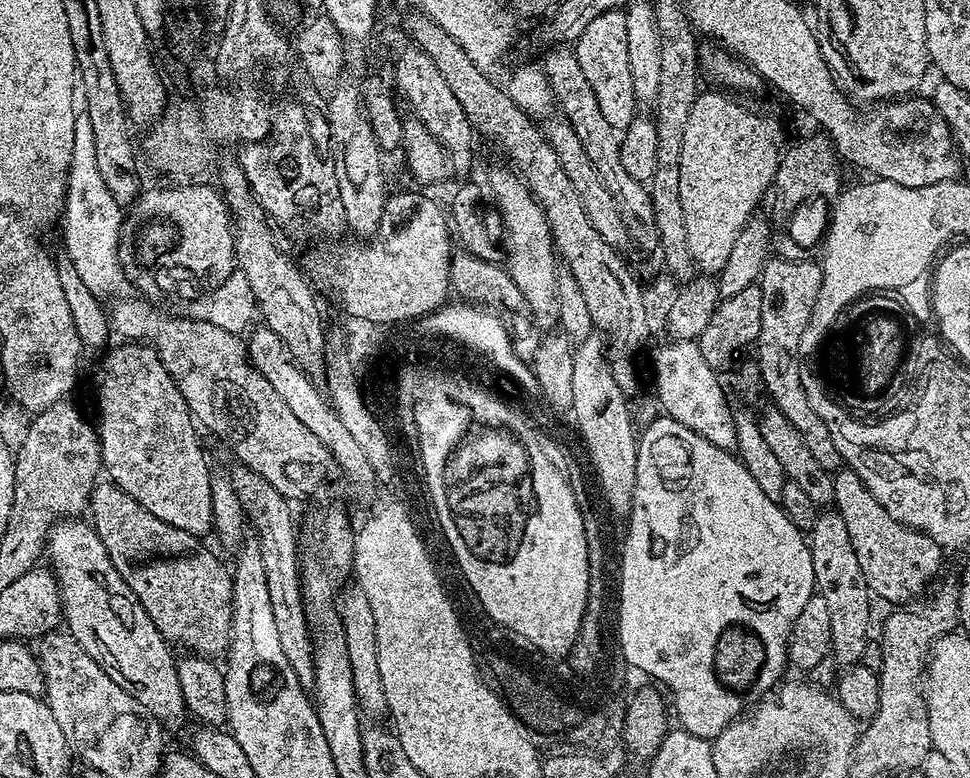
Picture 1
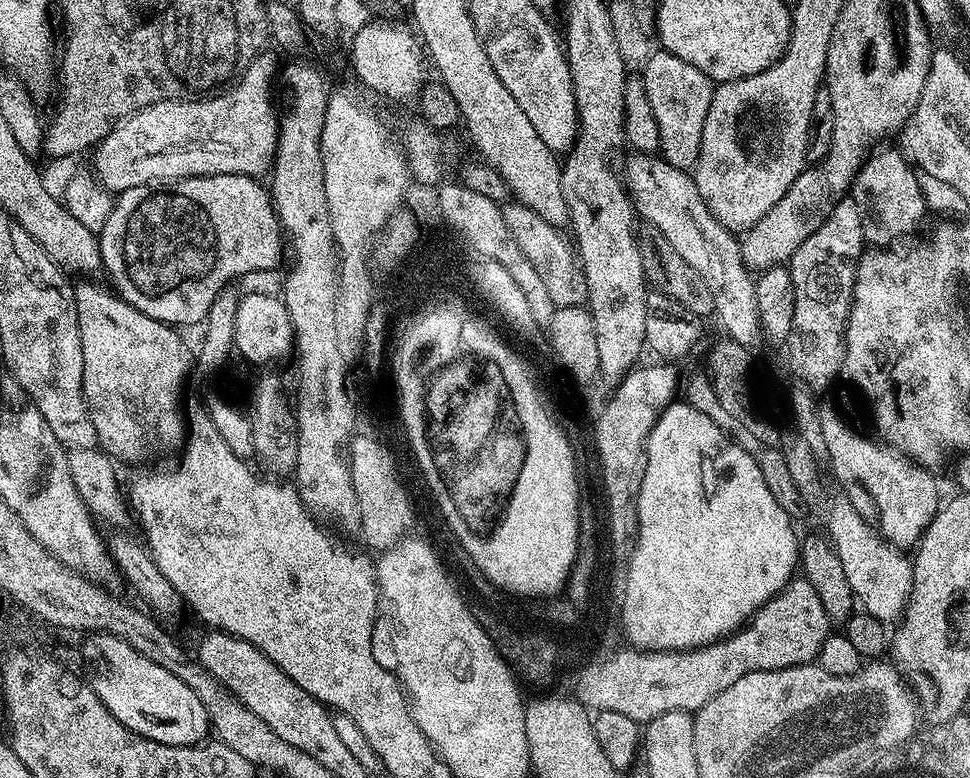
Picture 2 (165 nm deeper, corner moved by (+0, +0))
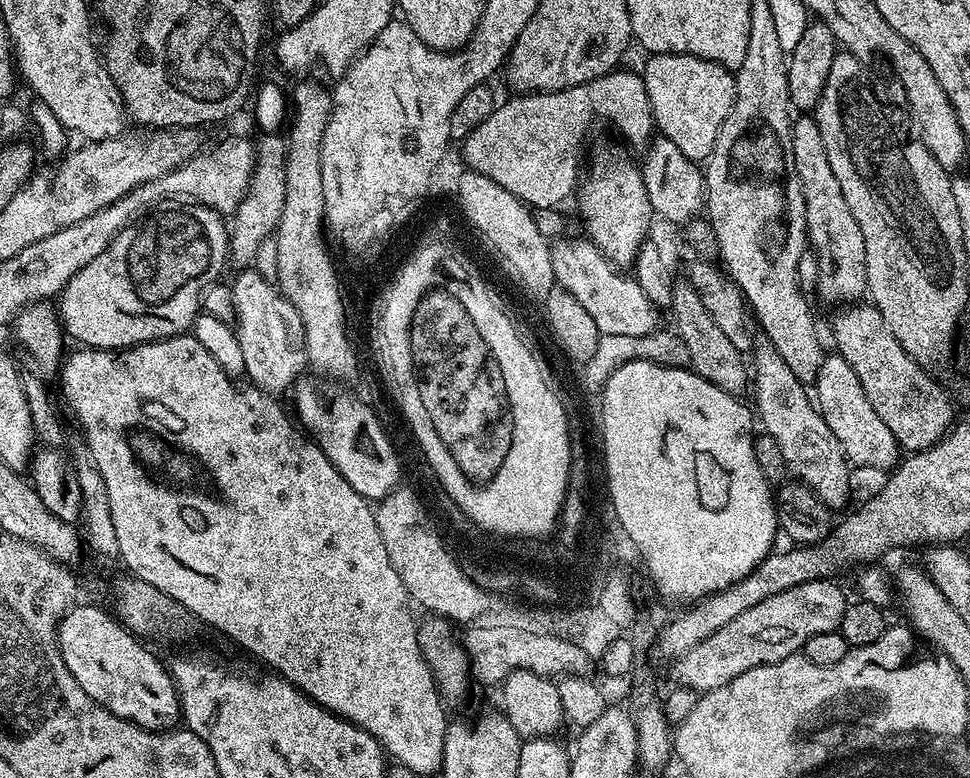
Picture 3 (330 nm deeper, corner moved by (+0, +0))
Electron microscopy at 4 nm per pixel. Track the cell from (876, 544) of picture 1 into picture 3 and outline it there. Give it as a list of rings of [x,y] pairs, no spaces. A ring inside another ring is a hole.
[[[839,354],[825,355],[814,385],[814,403],[826,426],[830,426],[830,434],[838,438],[840,449],[855,467],[857,464],[860,468],[896,468],[902,449],[894,434],[890,434],[886,422],[882,422],[874,406],[870,406],[870,398],[866,398],[866,390],[862,390],[862,382],[858,382],[858,374],[854,374],[846,358]]]

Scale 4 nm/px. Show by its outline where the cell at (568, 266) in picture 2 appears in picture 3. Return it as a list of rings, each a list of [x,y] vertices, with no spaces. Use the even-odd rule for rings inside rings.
[[[560,238],[551,245],[554,262],[554,278],[578,300],[579,305],[592,318],[601,336],[626,334],[626,338],[648,336],[657,331],[661,313],[650,298],[638,286],[638,282],[612,264],[598,250],[598,246],[587,238],[566,240]],[[660,315],[660,316],[659,316]]]

